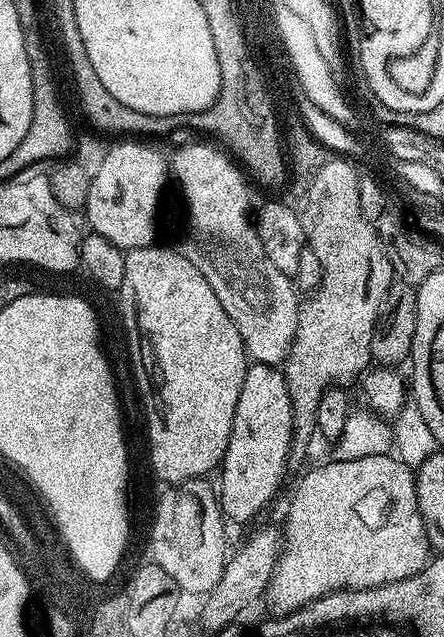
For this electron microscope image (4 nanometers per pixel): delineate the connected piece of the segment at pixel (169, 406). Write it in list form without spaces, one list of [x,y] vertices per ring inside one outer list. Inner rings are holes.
[[[154,243],[125,253],[125,270],[119,296],[121,296],[121,317],[125,320],[125,333],[129,336],[127,348],[137,352],[137,369],[141,369],[141,385],[145,385],[145,401],[148,401],[149,418],[152,418],[153,458],[148,460],[148,464],[154,469],[159,480],[166,481],[166,486],[174,487],[184,481],[204,478],[212,469],[214,472],[225,458],[227,443],[231,439],[231,427],[235,423],[235,407],[239,407],[239,391],[243,391],[247,354],[243,339],[239,335],[239,327],[231,323],[227,311],[223,311],[223,303],[215,299],[215,291],[211,291],[207,279],[203,279],[203,275],[199,275],[199,271],[191,267],[191,259],[187,259],[184,253],[176,248],[168,249],[161,244]]]

